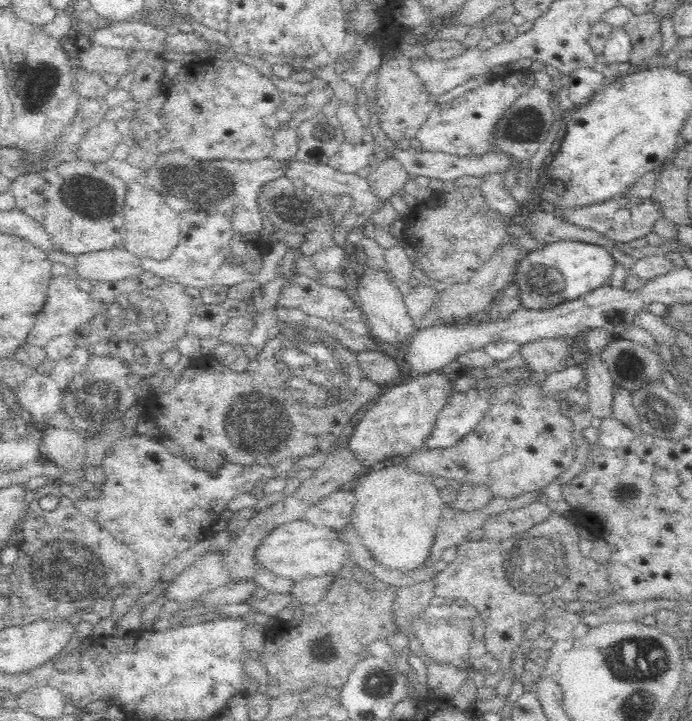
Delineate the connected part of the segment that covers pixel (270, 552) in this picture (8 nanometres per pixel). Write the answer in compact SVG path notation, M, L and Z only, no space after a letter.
M296 520L272 528L254 549L254 561L260 570L274 572L276 577L288 576L298 582L338 568L342 558L348 554L344 546L340 532L330 528L316 528L312 524Z

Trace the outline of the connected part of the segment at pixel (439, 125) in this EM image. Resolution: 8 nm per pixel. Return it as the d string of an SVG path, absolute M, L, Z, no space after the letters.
M528 68L511 73L502 80L490 81L448 103L436 104L418 127L416 140L420 140L423 150L445 153L456 159L488 154L508 156L509 153L496 144L496 126L514 101L534 85L534 72Z

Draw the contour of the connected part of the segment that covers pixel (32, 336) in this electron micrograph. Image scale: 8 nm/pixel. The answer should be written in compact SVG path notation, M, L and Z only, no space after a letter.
M62 275L54 276L54 278L50 278L48 296L42 304L42 310L36 314L36 320L34 320L32 328L28 331L27 342L44 347L46 340L54 338L56 334L70 335L81 324L88 322L94 314L96 314L94 300L84 290L80 290L74 280L68 280L66 276Z

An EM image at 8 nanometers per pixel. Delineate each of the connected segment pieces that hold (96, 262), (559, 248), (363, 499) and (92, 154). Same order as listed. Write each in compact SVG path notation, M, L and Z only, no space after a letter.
M128 248L124 250L102 249L76 256L78 272L92 280L122 280L142 274L138 256Z
M560 240L539 246L539 249L528 254L520 262L514 282L520 287L524 308L552 308L611 282L616 263L610 251L604 248L590 243Z
M392 465L370 471L351 483L356 502L350 520L376 568L410 572L411 576L427 566L442 516L440 492L431 481L428 474L410 474L403 466Z
M102 120L84 131L80 142L76 144L74 158L82 162L92 162L92 164L106 162L108 158L112 158L112 150L120 142L120 138L122 142L125 139L116 130L114 122Z

